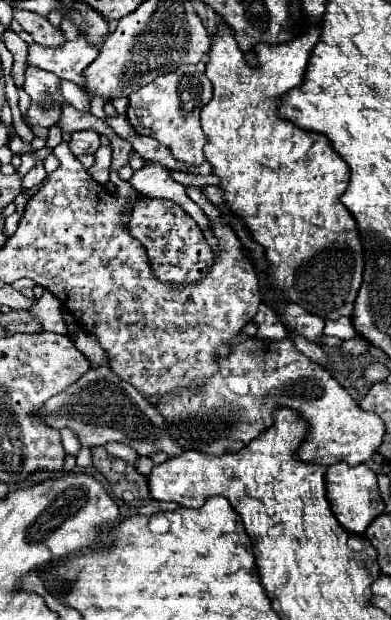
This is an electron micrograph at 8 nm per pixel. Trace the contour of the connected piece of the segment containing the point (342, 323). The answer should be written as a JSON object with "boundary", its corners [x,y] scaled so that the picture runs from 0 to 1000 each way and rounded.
{"boundary":[[[872,510],[872,513],[857,516],[857,519],[836,516],[826,535],[831,535],[836,542],[862,542],[862,545],[872,545],[872,548],[913,545],[913,539],[908,539],[908,532],[903,532],[903,523],[898,523],[898,516],[893,516],[887,510]]]}

